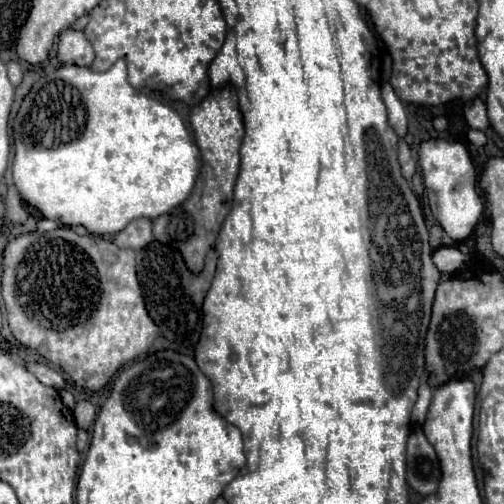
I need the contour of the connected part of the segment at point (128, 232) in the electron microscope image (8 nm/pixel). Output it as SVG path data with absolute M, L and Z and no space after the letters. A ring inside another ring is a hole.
M135 219L131 221L123 231L119 231L113 239L117 247L127 247L127 249L143 249L153 241L151 233L151 221L149 219Z

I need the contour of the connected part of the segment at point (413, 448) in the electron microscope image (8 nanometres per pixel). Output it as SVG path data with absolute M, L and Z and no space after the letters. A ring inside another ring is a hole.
M415 429L407 443L407 483L421 495L431 495L439 483L439 461L425 433Z

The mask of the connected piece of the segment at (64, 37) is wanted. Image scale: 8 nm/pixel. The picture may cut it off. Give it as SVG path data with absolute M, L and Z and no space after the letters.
M67 29L59 35L57 57L65 65L73 63L73 65L79 65L79 67L89 67L95 59L95 51L93 51L93 45L85 37L83 31Z

